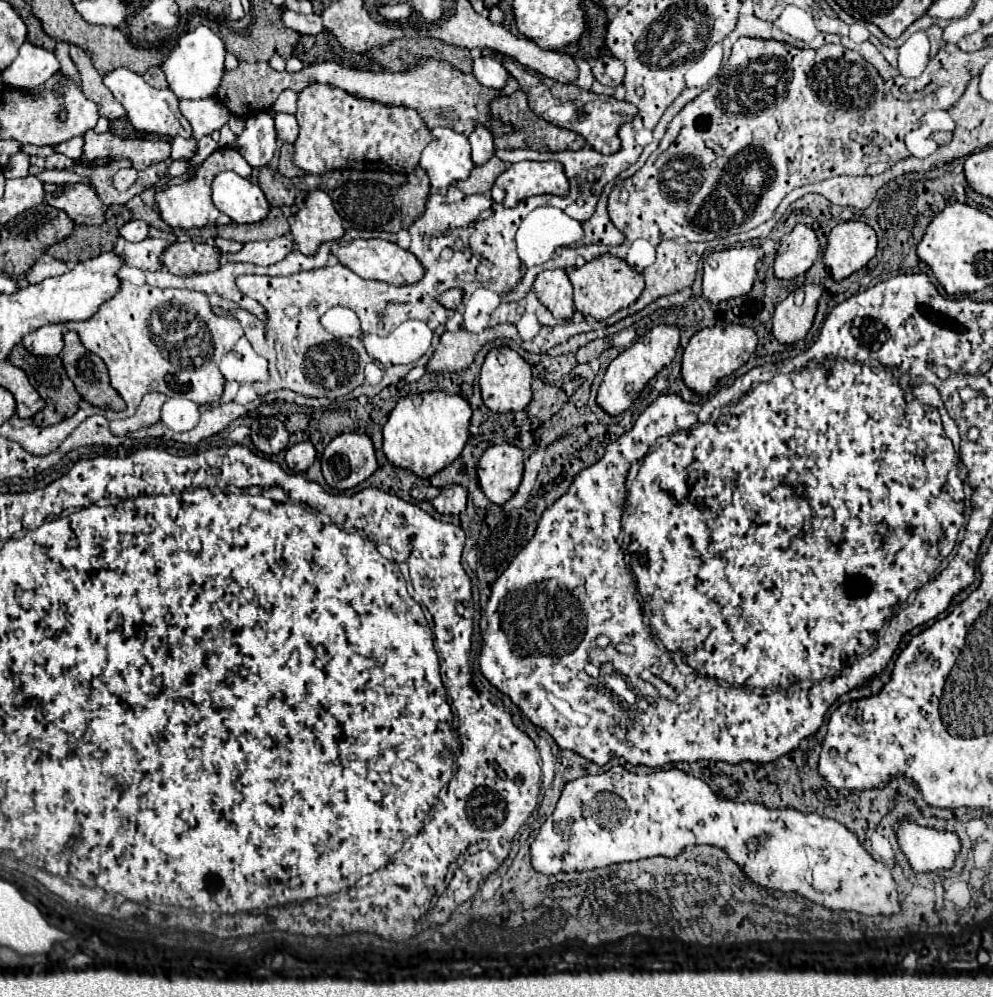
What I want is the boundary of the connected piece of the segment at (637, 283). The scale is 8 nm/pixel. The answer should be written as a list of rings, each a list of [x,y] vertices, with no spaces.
[[[609,253],[585,263],[583,267],[569,269],[567,275],[575,289],[575,309],[581,311],[585,317],[593,317],[597,321],[603,321],[619,309],[633,305],[645,287],[641,273],[633,271],[623,259]]]

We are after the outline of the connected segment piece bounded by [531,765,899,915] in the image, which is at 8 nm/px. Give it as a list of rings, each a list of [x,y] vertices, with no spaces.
[[[611,767],[609,771],[605,773],[599,773],[599,775],[585,775],[585,777],[579,777],[575,781],[569,781],[565,787],[563,787],[563,793],[561,793],[561,799],[555,807],[555,811],[547,817],[547,821],[541,825],[533,845],[531,845],[531,863],[533,867],[539,871],[539,873],[545,873],[545,875],[555,875],[555,873],[561,873],[561,871],[583,871],[583,869],[597,869],[597,867],[607,867],[607,865],[613,865],[613,863],[625,863],[625,861],[637,861],[637,859],[645,859],[645,857],[655,857],[655,855],[663,855],[663,857],[675,857],[679,855],[685,845],[695,845],[697,843],[697,831],[699,831],[699,821],[703,821],[703,843],[705,845],[715,845],[715,847],[721,847],[737,865],[741,865],[741,869],[745,871],[745,875],[755,881],[757,885],[761,887],[767,887],[767,889],[781,889],[781,891],[793,891],[793,893],[799,893],[803,897],[807,897],[809,901],[815,901],[819,905],[825,905],[833,911],[857,911],[857,913],[863,913],[863,915],[893,915],[899,911],[899,903],[897,903],[897,883],[895,879],[891,877],[891,871],[887,865],[875,861],[863,847],[863,843],[859,841],[859,837],[849,831],[845,825],[841,825],[839,821],[835,819],[827,819],[827,817],[821,817],[817,813],[801,813],[797,809],[767,809],[759,803],[737,803],[733,799],[727,799],[727,797],[721,797],[717,795],[705,781],[693,777],[693,775],[687,775],[685,771],[679,771],[679,769],[661,769],[661,771],[655,771],[655,773],[649,773],[649,775],[635,775],[635,773],[629,773],[627,769],[623,767]]]

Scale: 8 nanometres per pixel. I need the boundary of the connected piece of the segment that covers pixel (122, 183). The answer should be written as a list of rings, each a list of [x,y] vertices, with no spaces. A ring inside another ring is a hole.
[[[133,167],[131,169],[119,169],[113,177],[113,185],[117,191],[127,191],[135,183],[135,179],[137,179],[137,169],[133,169]]]

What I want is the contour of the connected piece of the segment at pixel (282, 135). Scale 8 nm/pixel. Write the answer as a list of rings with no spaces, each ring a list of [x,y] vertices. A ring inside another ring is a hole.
[[[277,113],[275,115],[275,129],[277,129],[277,139],[283,139],[285,143],[295,143],[297,139],[297,119],[293,115]]]

